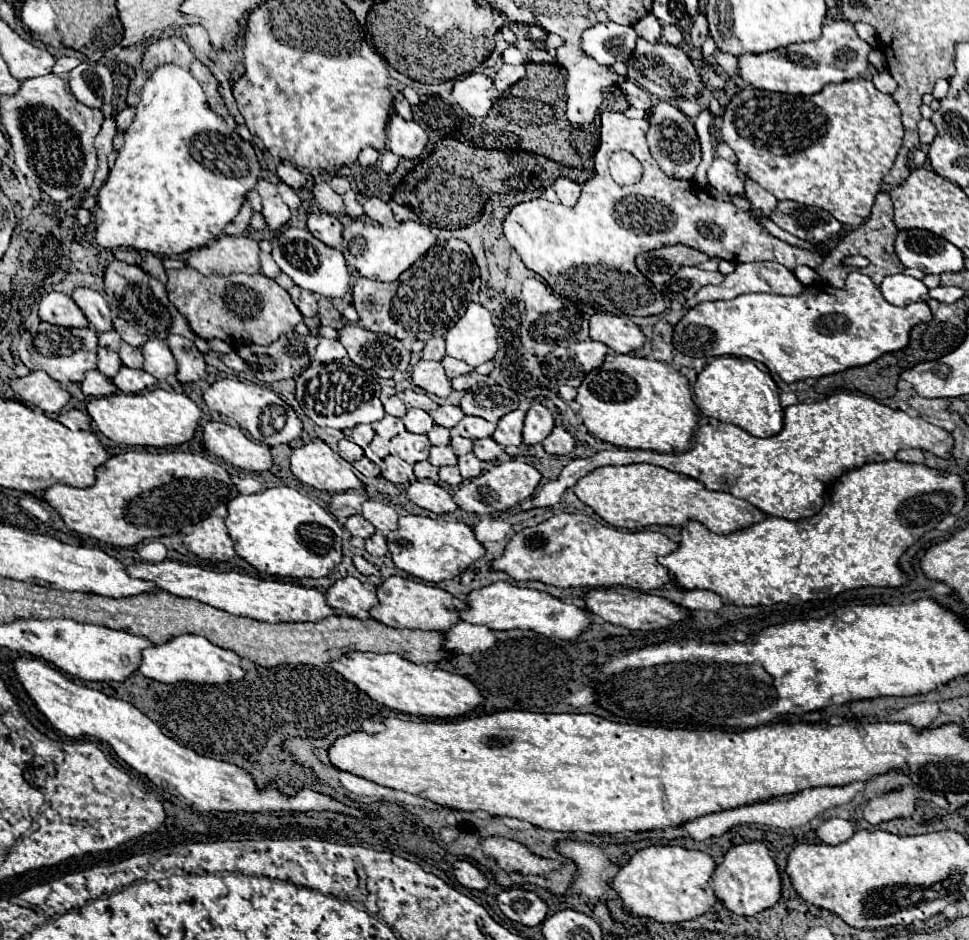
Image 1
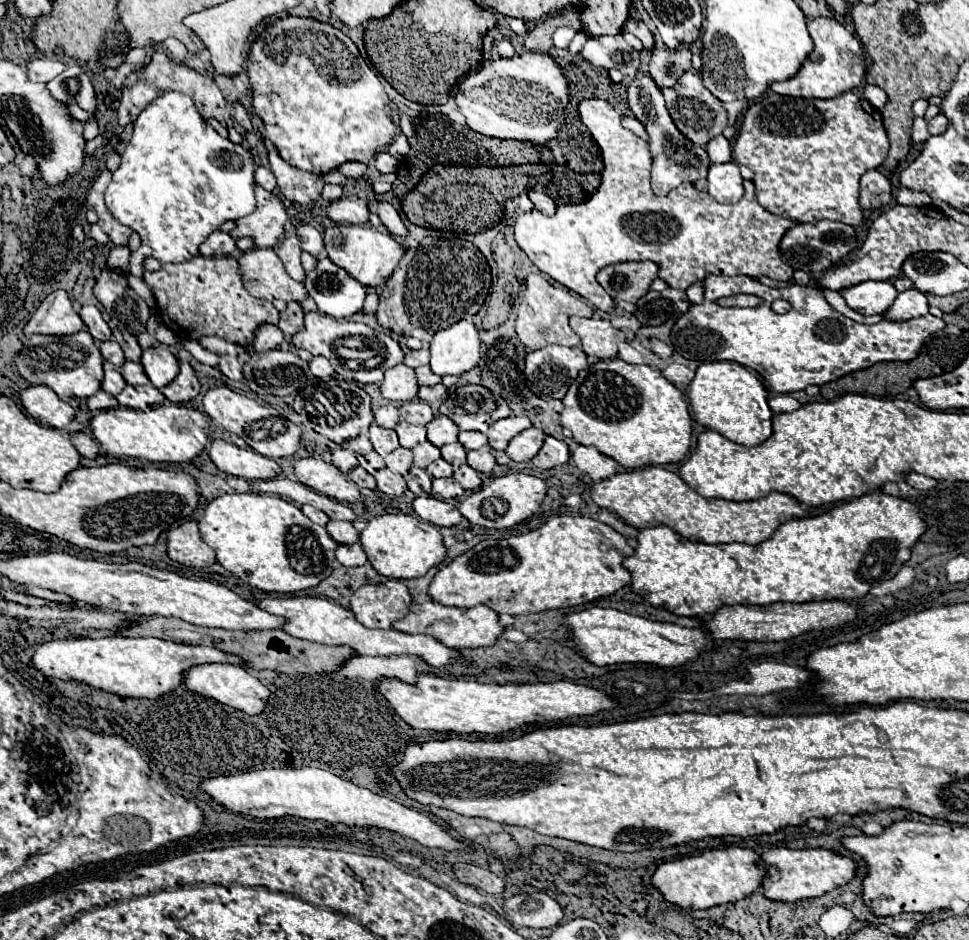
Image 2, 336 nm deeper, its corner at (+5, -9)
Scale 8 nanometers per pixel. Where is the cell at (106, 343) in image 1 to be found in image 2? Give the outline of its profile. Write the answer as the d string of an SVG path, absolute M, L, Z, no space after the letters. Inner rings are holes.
M113 339L111 341L103 341L103 343L99 343L99 349L101 349L101 355L103 355L105 361L113 363L115 367L123 365L125 357L123 357L123 351L121 351L121 347L119 347L117 341L113 341Z

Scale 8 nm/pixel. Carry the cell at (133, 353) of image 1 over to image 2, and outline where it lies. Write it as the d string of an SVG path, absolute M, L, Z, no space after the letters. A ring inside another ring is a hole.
M125 361L121 367L121 375L129 385L149 385L149 377L145 375L141 363Z

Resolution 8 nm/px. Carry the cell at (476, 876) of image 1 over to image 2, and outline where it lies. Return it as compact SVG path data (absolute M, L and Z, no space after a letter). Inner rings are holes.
M457 863L453 867L453 873L457 875L457 879L461 883L467 883L467 885L473 885L473 887L479 887L483 889L485 893L501 893L503 891L503 879L497 877L495 873L487 871L487 869L481 869L481 867L475 867L475 865L469 865L469 863Z

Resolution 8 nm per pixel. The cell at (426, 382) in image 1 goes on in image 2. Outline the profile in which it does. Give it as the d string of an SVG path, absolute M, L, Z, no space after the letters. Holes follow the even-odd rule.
M403 363L385 371L385 379L381 383L381 393L389 401L411 401L417 397L417 379L415 371Z

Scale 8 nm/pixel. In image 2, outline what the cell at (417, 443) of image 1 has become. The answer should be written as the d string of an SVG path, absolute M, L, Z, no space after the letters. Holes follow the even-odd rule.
M399 446L385 458L385 466L401 475L406 475L413 465L413 453L410 449Z

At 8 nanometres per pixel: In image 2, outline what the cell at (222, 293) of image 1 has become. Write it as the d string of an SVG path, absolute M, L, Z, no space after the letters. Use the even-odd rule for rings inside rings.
M195 255L183 263L163 263L159 271L145 269L143 279L155 295L161 321L181 339L201 339L205 337L205 327L209 327L209 335L251 347L259 325L275 325L279 321L279 313L269 301L257 299L245 289L239 263L233 257Z

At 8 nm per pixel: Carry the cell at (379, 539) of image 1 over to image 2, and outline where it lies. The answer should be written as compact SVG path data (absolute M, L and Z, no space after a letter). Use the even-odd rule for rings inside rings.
M359 543L355 545L339 545L335 551L335 557L345 567L359 567L367 563L367 555Z

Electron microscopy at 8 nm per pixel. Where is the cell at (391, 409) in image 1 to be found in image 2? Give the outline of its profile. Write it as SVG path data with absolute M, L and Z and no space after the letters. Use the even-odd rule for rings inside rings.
M383 405L379 411L375 411L375 421L379 427L393 429L399 423L399 413L395 405Z

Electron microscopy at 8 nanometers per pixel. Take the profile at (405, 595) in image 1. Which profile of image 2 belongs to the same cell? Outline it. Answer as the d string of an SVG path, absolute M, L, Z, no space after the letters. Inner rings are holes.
M427 601L423 605L413 603L409 615L405 615L405 619L399 619L397 623L393 623L393 627L397 631L403 631L403 633L431 635L435 639L441 639L447 647L455 647L455 649L491 647L491 645L495 645L495 641L503 633L503 625L499 623L499 615L493 609L489 609L487 605L459 609L459 607L443 607L443 605L433 603L433 601ZM431 627L435 627L435 629L431 629ZM437 627L441 627L441 629L437 629Z

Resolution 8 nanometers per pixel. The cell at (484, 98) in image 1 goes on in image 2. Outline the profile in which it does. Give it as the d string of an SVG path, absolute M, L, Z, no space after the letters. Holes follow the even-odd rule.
M523 53L511 59L495 59L491 65L465 77L457 87L455 99L469 129L489 137L545 145L557 137L563 121L569 101L569 79L551 55Z

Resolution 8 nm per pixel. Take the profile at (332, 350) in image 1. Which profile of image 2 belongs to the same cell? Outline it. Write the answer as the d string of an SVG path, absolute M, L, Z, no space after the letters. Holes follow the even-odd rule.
M315 357L311 361L311 373L317 377L317 379L331 379L333 377L333 367L329 365L329 361L325 357Z

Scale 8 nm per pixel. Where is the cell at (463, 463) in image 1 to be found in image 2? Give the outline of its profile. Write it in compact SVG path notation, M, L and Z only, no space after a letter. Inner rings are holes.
M465 463L465 465L461 465L461 467L455 471L453 479L457 479L465 491L475 491L475 489L479 489L479 487L481 487L479 473L477 473L475 469L471 469L467 463Z

